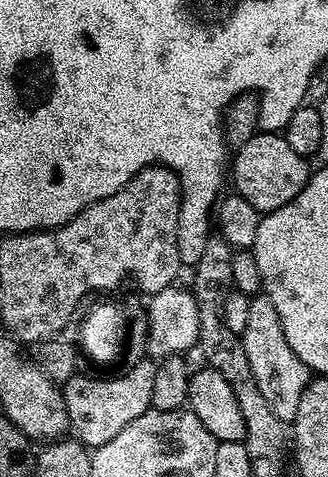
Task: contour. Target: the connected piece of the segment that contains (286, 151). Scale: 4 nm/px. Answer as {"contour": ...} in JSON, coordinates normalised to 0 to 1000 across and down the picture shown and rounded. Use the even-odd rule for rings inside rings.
{"contour":[[[790,273],[723,310],[698,344],[698,369],[716,375],[713,400],[726,411],[747,415],[790,447],[811,449],[869,432],[869,423],[893,423],[918,407],[951,365],[936,344],[939,329],[902,323],[860,281]]]}

